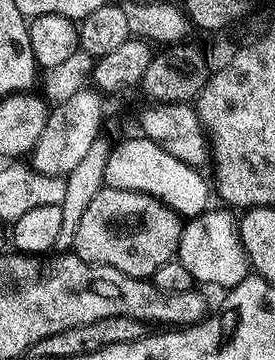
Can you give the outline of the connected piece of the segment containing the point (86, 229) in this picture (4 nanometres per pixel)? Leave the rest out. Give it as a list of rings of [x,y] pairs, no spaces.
[[[104,186],[97,198],[89,202],[85,214],[81,214],[81,222],[77,222],[73,252],[90,264],[113,266],[121,274],[150,278],[157,266],[165,266],[176,255],[182,232],[183,224],[176,213],[159,200],[140,192]]]

